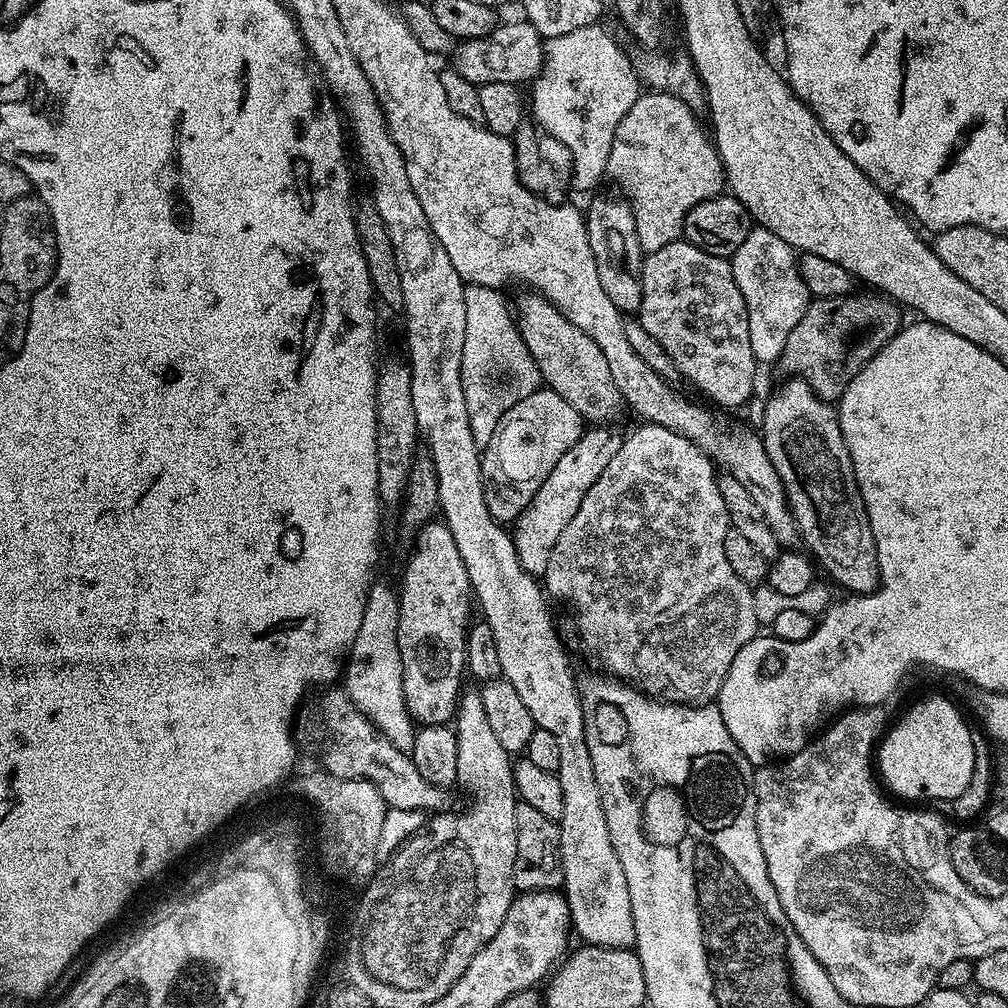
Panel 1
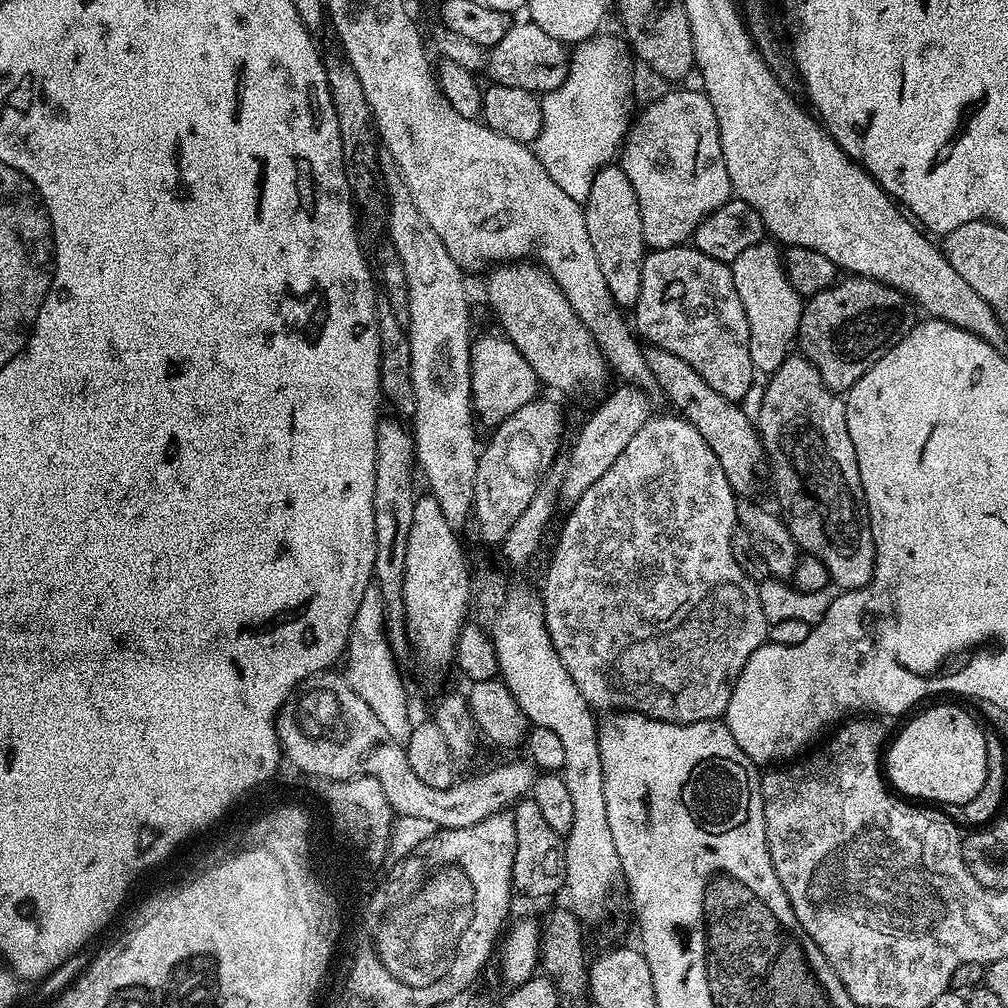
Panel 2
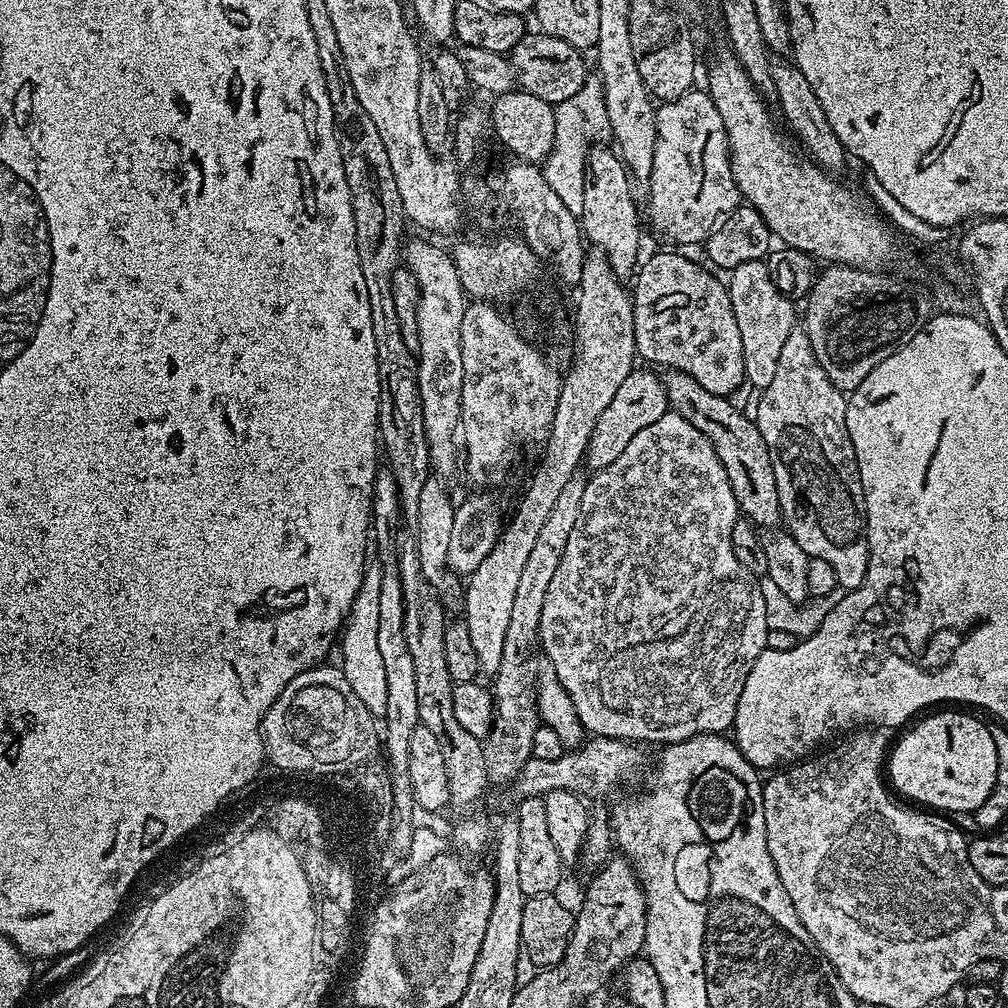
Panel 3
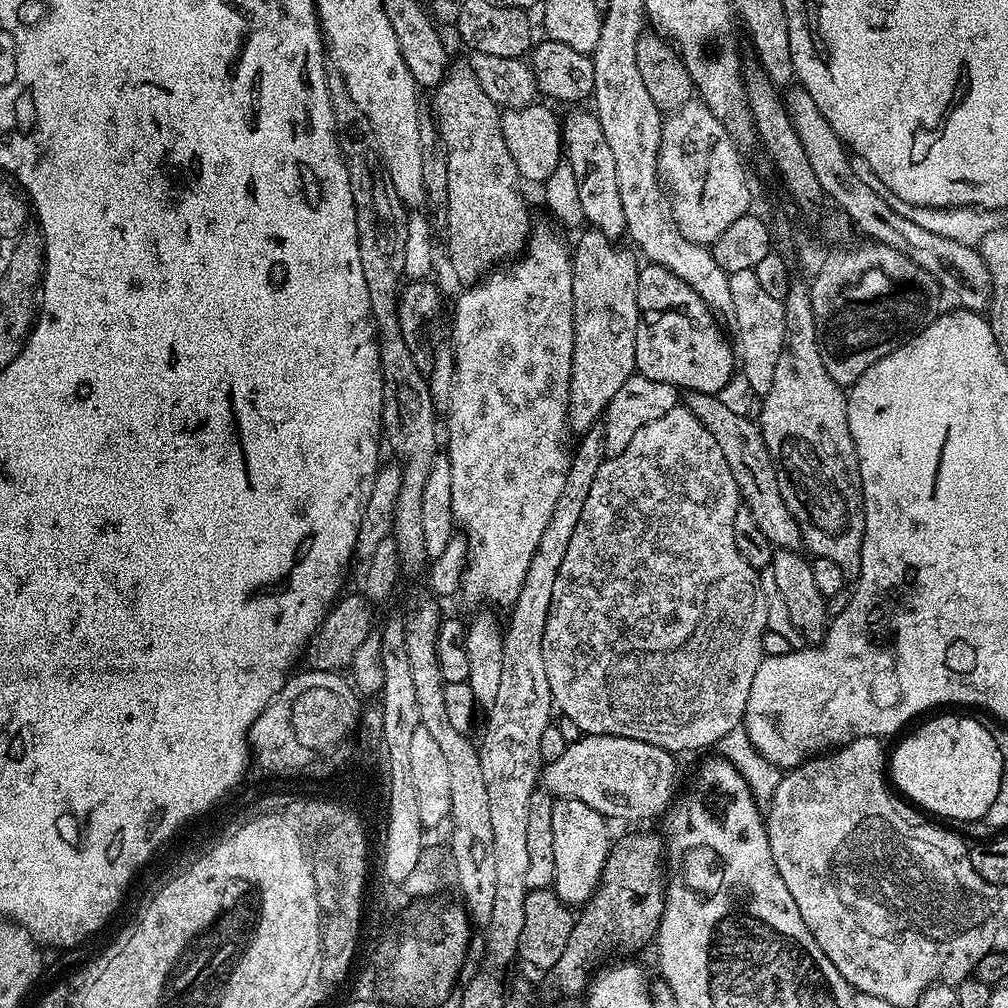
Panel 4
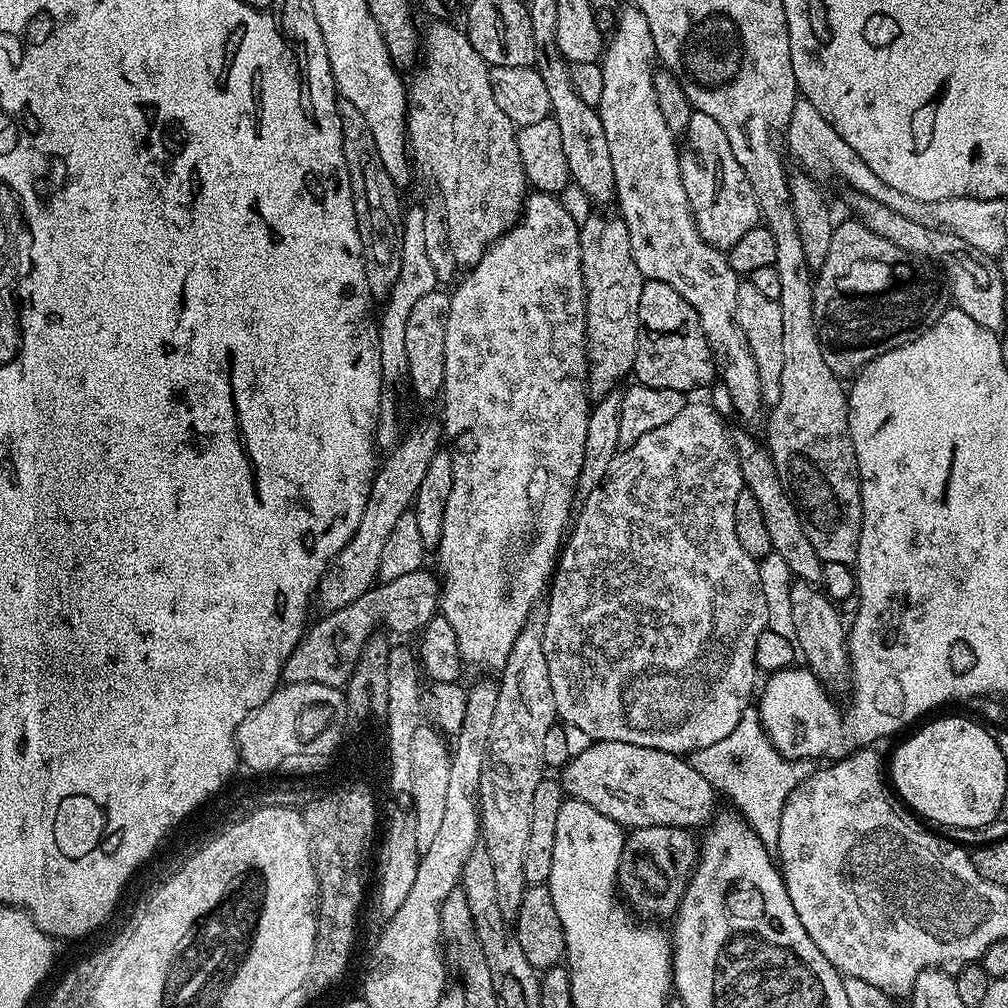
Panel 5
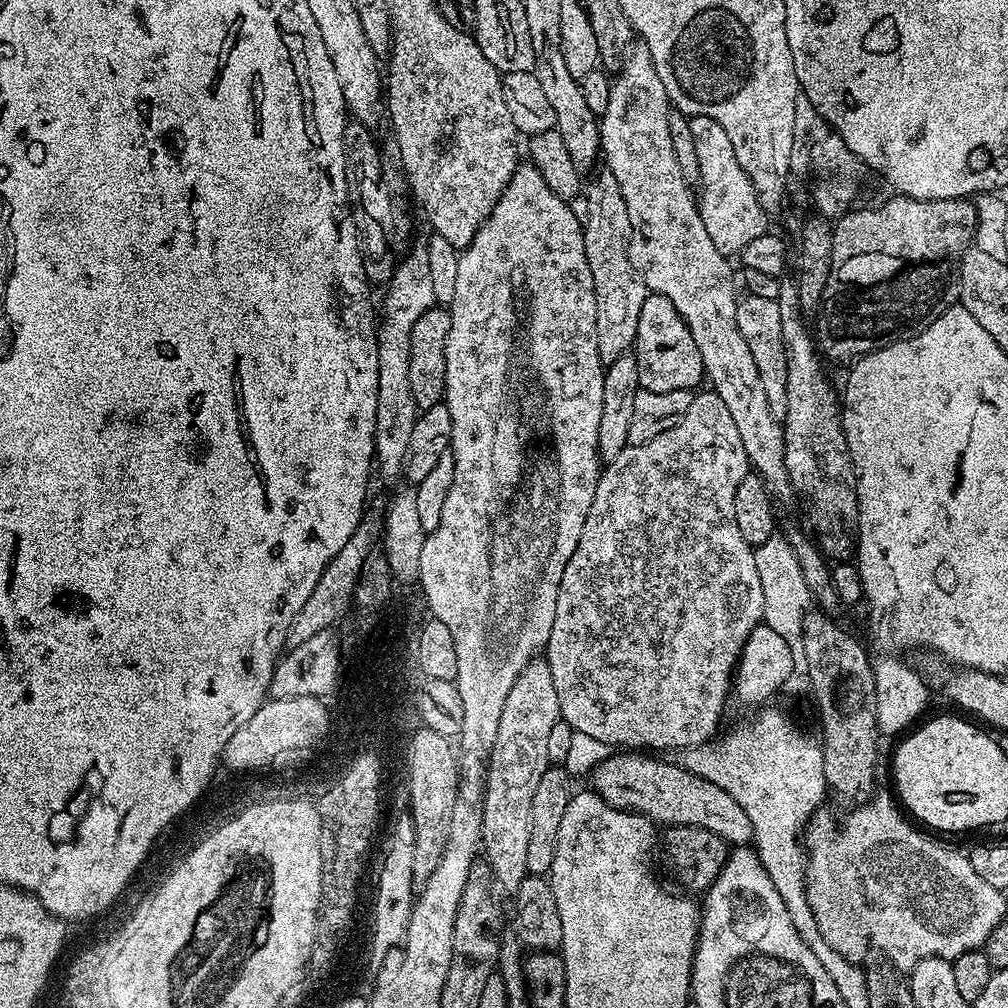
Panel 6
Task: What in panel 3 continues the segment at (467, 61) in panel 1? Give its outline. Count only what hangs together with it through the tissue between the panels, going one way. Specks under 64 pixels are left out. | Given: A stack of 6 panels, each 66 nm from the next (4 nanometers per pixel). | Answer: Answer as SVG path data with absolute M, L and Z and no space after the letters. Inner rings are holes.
M539 30L533 32L533 36L532 33L525 34L510 53L516 83L523 91L555 106L581 90L585 80L590 76L590 71L580 57L583 56L581 49L570 46L570 42L562 42L562 38L548 36Z

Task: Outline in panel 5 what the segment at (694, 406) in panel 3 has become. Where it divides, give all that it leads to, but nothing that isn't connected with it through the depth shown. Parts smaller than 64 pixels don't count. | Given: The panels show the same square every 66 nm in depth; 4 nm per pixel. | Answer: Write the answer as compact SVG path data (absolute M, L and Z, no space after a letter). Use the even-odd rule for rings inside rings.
M736 434L733 437L733 444L739 458L745 489L754 494L762 510L762 519L766 521L766 531L770 534L772 551L784 559L793 577L804 580L807 584L822 585L824 561L818 558L818 550L814 550L810 538L806 538L806 530L802 530L802 518L776 475L771 453L763 443L758 444L748 434Z

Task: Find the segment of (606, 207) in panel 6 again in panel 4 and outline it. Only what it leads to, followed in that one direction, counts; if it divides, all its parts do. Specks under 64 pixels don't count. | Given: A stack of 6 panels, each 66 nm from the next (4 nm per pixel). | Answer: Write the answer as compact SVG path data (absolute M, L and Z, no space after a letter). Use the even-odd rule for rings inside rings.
M589 227L588 232L581 231L580 237L576 240L576 248L571 249L572 253L572 301L574 302L574 354L572 355L572 373L570 374L570 394L568 395L568 419L567 427L576 431L576 434L583 434L597 427L598 421L603 417L608 403L618 394L622 382L629 380L636 372L636 335L640 329L640 311L638 310L638 278L640 277L641 265L636 264L637 257L619 248L613 237L602 234L597 228Z

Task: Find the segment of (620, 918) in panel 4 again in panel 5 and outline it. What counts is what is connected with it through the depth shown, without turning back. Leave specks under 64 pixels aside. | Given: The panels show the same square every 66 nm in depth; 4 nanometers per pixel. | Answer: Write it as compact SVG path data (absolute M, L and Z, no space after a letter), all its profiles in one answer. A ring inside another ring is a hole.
M646 826L633 828L627 833L624 842L622 862L618 866L619 891L623 899L630 905L631 911L640 918L651 918L653 921L662 922L663 919L675 917L680 906L680 899L684 896L684 887L688 885L688 878L694 871L698 859L698 840L687 828L667 828L666 826Z

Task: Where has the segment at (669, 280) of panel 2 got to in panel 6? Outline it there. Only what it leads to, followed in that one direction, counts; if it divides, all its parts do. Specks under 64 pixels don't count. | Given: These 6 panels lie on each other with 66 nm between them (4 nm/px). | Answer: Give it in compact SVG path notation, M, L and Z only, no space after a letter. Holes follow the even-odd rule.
M649 294L646 302L642 302L634 355L638 362L638 382L645 392L666 394L670 390L696 390L705 379L702 354L698 354L698 346L694 346L682 314L674 310L674 302L665 296Z

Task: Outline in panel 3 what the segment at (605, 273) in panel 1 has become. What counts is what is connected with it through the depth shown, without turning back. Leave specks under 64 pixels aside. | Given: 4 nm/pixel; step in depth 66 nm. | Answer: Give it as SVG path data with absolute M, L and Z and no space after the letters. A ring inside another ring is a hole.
M595 146L589 150L585 159L584 178L585 198L582 214L578 217L584 239L595 251L601 252L606 262L610 262L616 276L631 277L637 271L638 261L641 259L642 214L636 210L636 200L632 197L631 188L634 186L630 181L630 173L611 147Z

